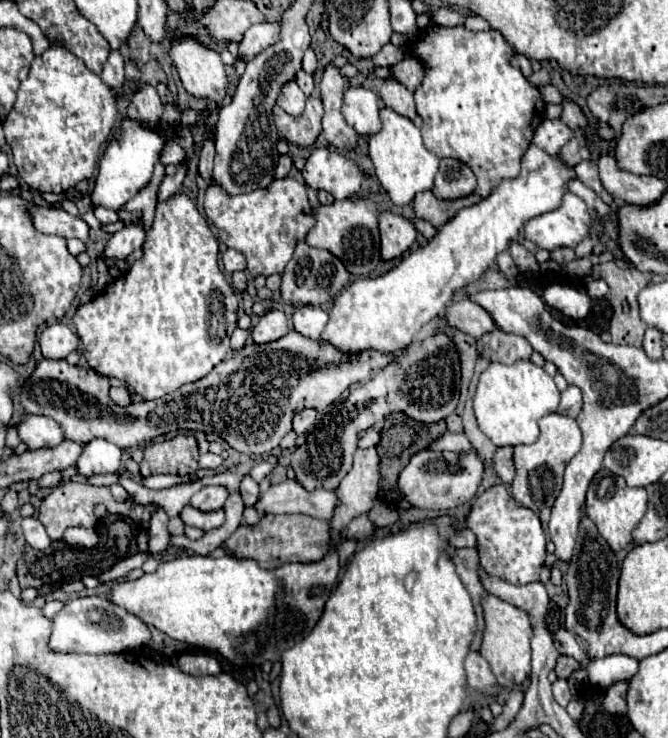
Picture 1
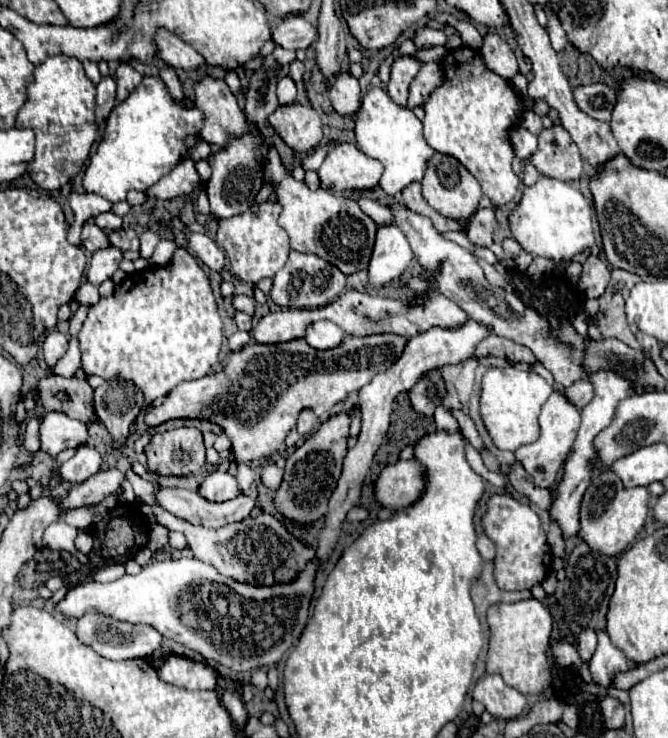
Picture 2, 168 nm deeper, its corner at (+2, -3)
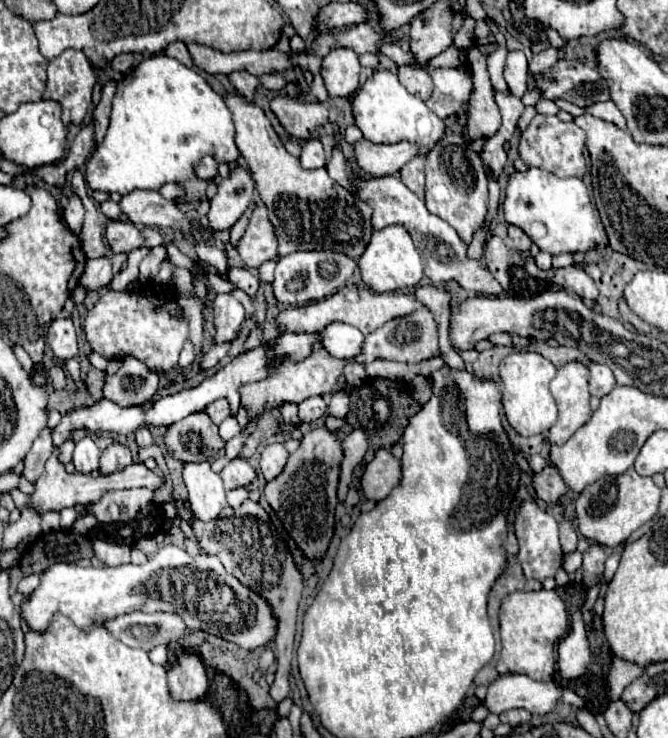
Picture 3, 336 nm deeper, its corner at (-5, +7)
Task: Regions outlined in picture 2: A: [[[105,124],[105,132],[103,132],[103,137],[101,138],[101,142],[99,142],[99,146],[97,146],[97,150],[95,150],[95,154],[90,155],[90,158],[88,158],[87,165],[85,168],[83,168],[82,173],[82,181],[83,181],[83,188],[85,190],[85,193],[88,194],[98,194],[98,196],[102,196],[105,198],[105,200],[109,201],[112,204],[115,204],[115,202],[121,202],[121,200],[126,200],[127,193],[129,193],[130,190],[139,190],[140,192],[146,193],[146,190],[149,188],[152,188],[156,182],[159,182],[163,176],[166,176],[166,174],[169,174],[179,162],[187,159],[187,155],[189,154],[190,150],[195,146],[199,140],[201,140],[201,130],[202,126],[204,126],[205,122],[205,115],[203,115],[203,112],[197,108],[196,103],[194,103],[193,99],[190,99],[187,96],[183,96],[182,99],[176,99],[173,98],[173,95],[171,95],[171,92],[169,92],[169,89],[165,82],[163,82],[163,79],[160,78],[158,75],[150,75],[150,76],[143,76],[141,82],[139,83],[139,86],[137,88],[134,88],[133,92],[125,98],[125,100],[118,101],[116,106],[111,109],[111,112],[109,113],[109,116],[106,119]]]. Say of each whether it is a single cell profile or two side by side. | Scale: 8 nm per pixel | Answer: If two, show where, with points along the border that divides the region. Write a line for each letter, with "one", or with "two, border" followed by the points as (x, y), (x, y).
A: one

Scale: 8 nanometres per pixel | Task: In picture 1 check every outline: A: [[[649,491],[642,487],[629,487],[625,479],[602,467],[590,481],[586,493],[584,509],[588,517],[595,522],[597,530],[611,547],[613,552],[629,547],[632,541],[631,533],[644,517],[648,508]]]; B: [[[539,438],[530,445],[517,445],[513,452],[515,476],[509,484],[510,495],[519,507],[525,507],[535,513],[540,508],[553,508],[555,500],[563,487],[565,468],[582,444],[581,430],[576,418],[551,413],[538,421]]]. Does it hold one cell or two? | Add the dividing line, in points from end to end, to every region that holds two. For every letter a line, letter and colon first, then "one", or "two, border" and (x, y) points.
A: one
B: one

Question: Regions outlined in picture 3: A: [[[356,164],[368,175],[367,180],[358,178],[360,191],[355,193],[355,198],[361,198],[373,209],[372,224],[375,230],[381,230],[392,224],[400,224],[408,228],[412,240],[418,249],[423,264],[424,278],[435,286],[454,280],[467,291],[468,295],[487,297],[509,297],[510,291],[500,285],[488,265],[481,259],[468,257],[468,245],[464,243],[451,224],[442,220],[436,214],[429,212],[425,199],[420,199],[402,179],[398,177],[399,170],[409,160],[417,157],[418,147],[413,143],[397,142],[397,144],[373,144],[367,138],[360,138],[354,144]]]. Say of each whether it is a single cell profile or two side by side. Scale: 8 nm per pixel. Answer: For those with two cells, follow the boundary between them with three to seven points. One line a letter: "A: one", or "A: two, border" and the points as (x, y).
A: two, border (397, 175), (371, 176), (369, 178)

